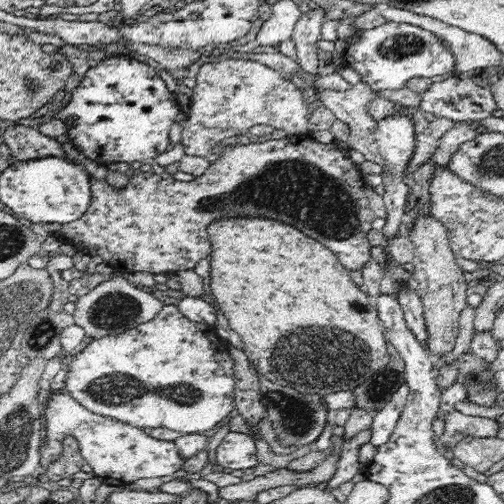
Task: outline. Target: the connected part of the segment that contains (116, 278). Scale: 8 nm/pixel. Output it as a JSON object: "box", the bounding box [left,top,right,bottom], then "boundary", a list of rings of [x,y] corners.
{"box":[72,273,163,339],"boundary":[[[113,273],[108,280],[78,297],[72,315],[74,324],[81,326],[86,336],[97,339],[110,334],[122,334],[139,324],[150,322],[160,314],[163,306],[152,294],[126,281],[122,273]]]}

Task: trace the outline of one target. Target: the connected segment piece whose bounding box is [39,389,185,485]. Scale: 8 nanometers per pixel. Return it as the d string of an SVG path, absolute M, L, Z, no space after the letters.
M65 389L54 392L49 398L42 412L46 421L46 440L39 446L39 464L45 469L61 458L62 444L67 437L74 437L78 441L84 461L92 467L95 477L101 477L104 483L130 484L140 478L172 475L183 468L185 459L178 452L174 441L157 440L133 425L93 414Z

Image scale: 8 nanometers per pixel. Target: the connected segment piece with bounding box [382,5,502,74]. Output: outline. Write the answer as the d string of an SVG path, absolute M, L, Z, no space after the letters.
M390 5L383 11L382 15L384 15L386 20L413 24L414 26L419 26L424 30L433 32L440 40L444 41L444 45L446 45L446 47L450 49L450 53L454 55L455 67L453 70L456 70L457 74L468 74L472 70L500 65L502 53L498 51L496 45L482 35L458 28L454 25L446 24L445 22L440 22L440 20L436 20L430 16L422 16L420 14L414 14L413 12L404 12L402 9L394 8Z

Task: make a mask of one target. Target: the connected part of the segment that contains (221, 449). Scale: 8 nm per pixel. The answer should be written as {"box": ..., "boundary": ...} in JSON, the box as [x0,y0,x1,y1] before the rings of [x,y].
{"box":[216,432,257,470],"boundary":[[[228,432],[219,444],[216,454],[216,464],[224,469],[246,470],[256,467],[257,444],[249,434]]]}

